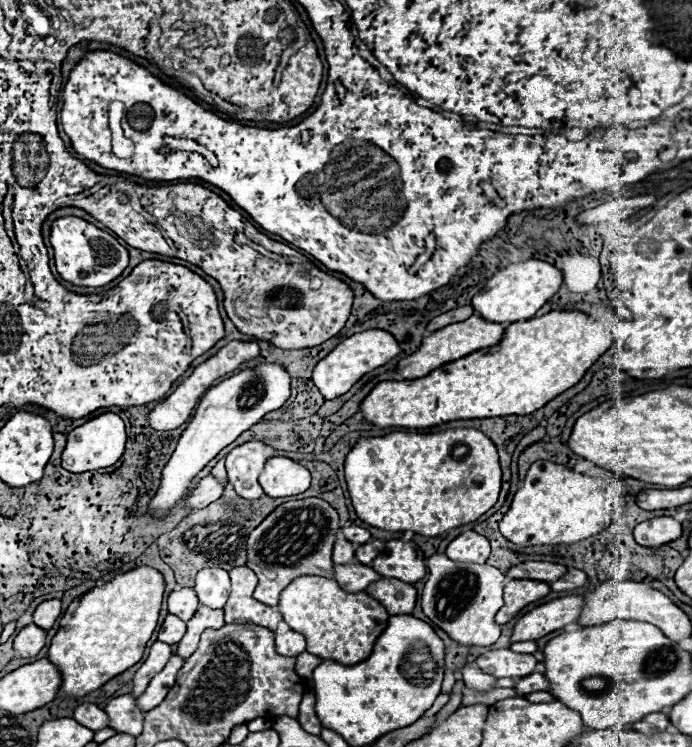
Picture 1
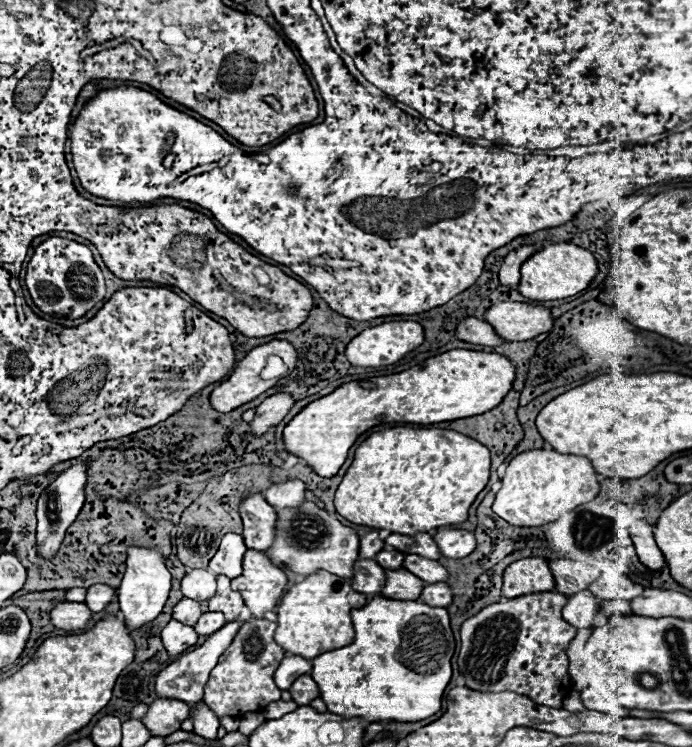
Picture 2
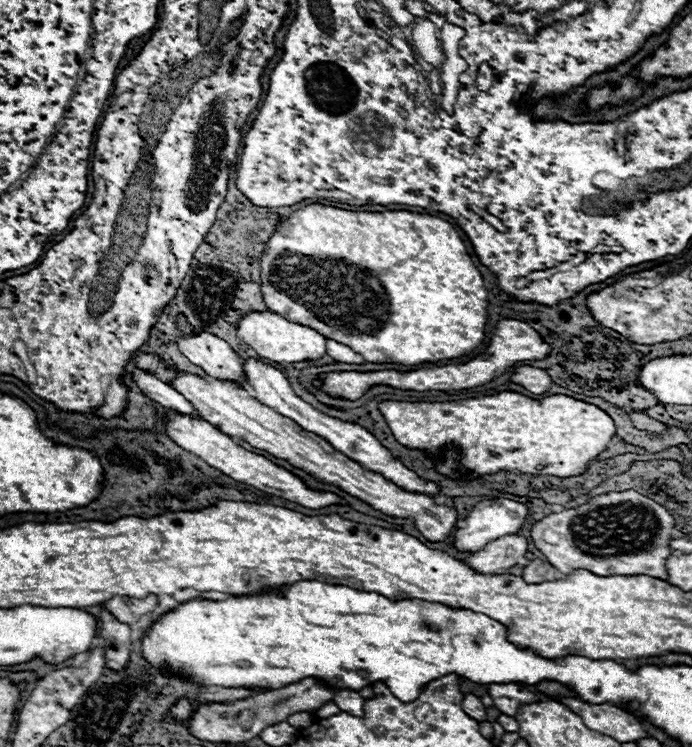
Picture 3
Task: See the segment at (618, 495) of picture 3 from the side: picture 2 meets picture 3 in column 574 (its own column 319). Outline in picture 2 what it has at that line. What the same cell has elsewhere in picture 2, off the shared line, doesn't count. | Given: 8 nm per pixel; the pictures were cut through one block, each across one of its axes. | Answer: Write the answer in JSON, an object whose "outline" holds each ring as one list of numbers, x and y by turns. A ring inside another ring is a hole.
{"outline":[[306,500,296,508,276,510,276,536,272,546,268,548,268,560,276,562,276,566,286,566,288,570,308,576,318,570,326,570,340,578,352,576,352,564,358,560,358,534,336,520,326,510,318,508,314,502]]}

